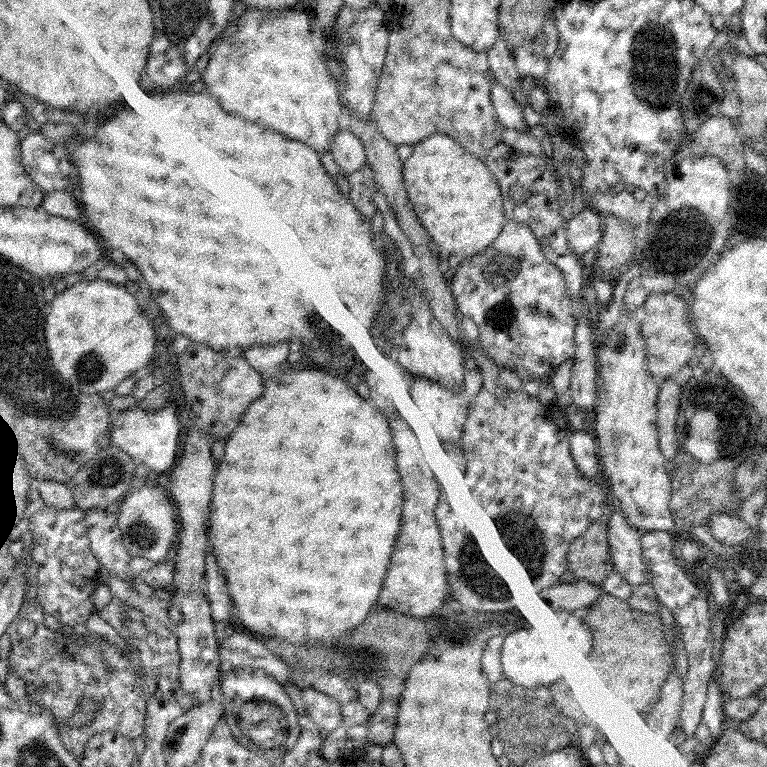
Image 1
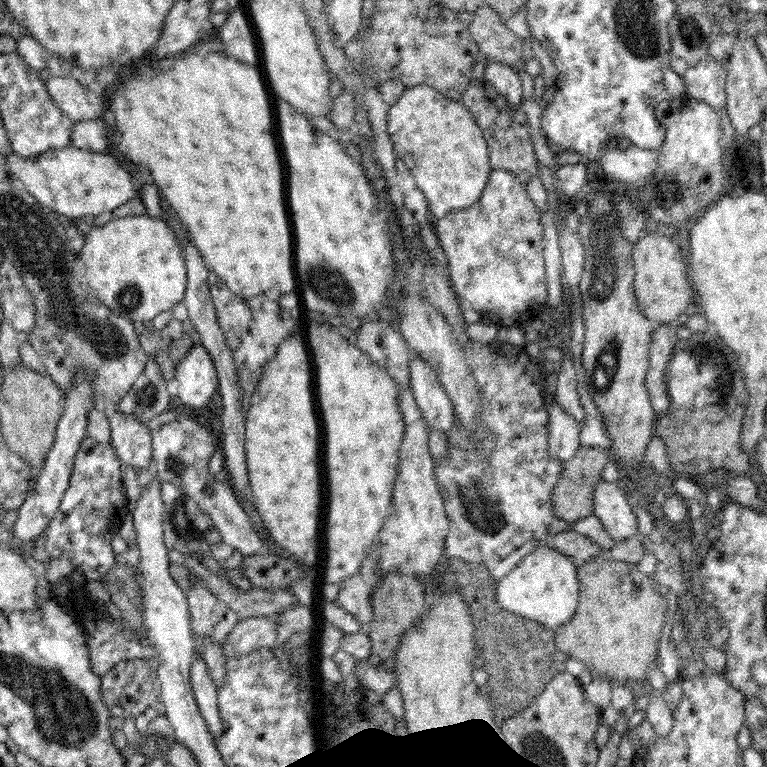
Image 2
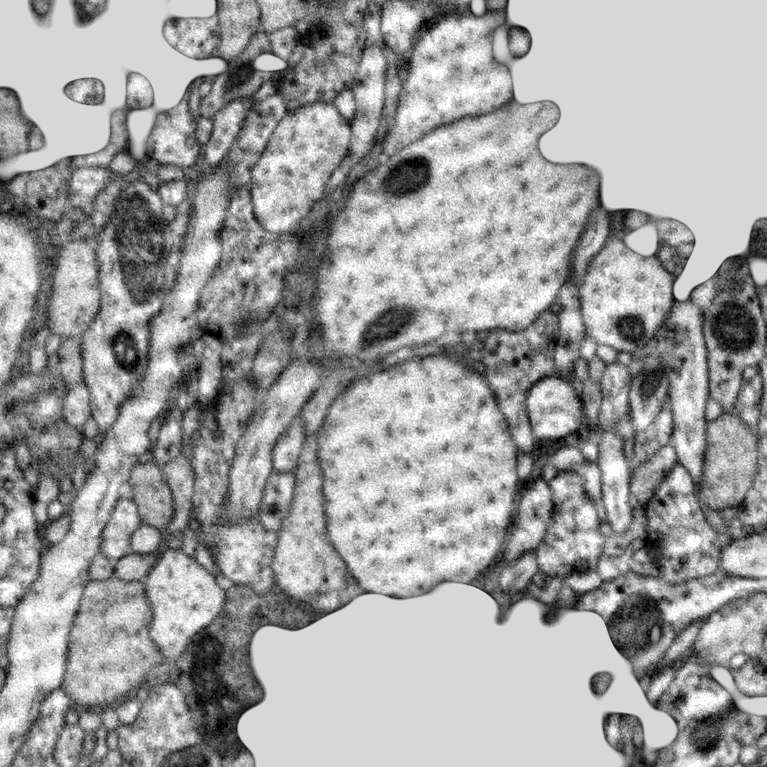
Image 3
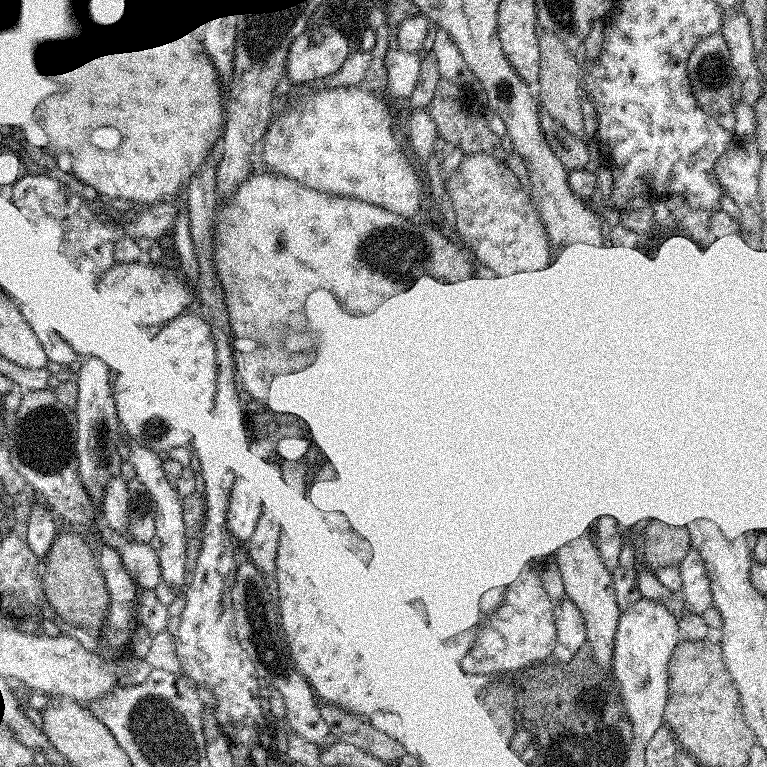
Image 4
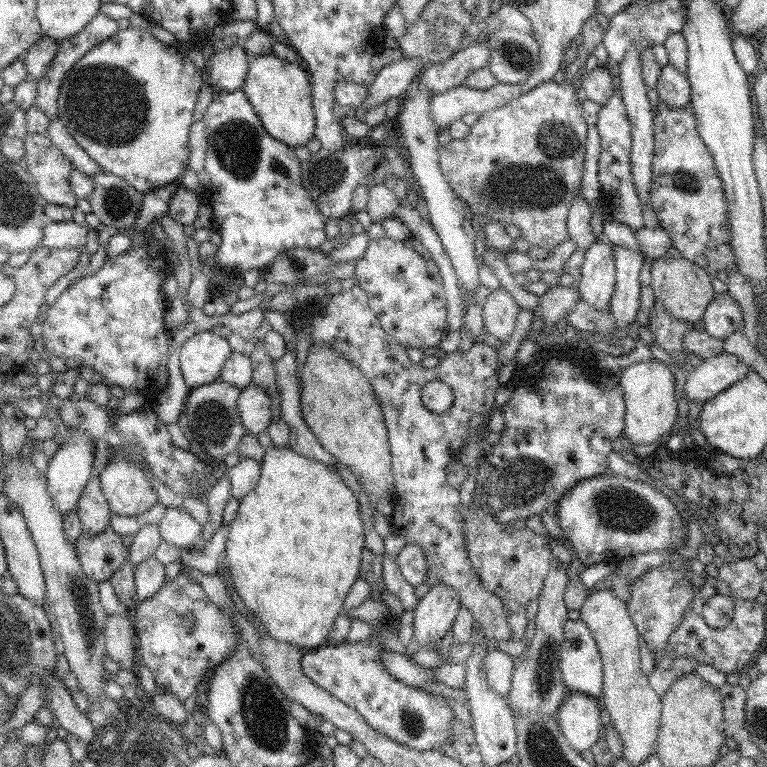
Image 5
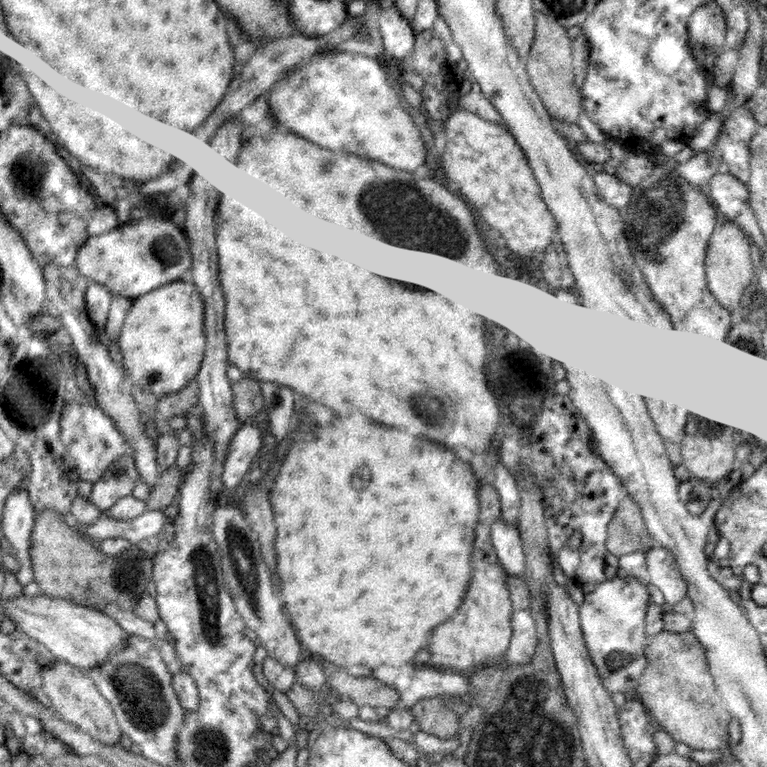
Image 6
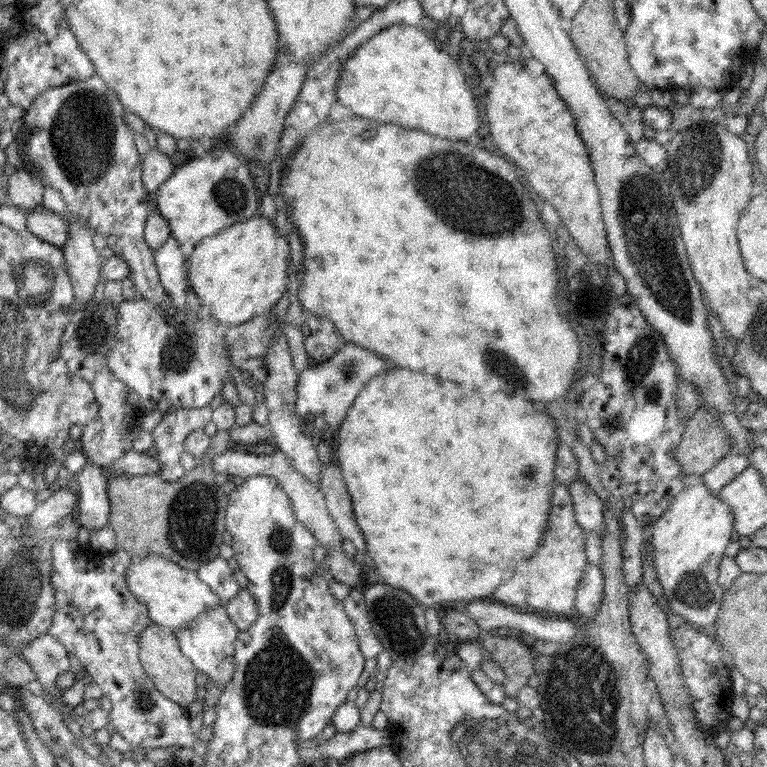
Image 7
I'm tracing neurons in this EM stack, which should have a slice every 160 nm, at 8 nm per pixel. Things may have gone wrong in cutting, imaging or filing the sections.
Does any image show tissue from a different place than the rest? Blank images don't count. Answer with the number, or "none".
5

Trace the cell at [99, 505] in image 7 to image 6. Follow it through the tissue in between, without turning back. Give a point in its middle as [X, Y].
[18, 514]

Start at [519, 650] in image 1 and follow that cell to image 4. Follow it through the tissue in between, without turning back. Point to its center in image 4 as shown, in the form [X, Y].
[646, 635]

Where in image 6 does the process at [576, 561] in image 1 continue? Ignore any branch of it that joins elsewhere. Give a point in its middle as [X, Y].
[627, 534]

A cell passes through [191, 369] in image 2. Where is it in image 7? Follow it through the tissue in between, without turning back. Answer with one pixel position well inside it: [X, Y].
[329, 389]

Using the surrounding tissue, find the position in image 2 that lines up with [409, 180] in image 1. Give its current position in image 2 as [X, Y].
[379, 131]

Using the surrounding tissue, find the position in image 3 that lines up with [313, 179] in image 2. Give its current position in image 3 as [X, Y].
[431, 199]

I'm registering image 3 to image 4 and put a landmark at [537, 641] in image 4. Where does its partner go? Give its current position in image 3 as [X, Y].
[282, 587]

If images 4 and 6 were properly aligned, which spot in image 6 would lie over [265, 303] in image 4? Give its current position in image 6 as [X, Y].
[240, 270]

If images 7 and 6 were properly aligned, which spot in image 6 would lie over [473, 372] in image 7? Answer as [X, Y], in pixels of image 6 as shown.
[419, 433]

